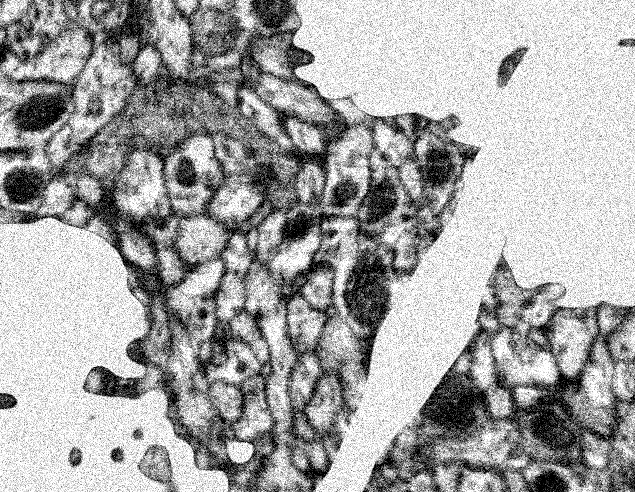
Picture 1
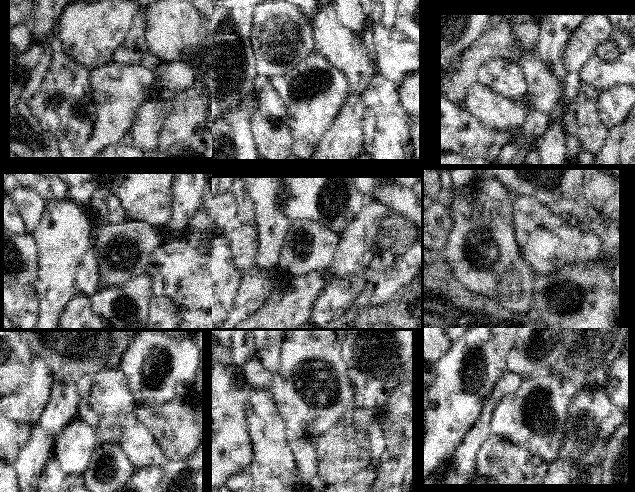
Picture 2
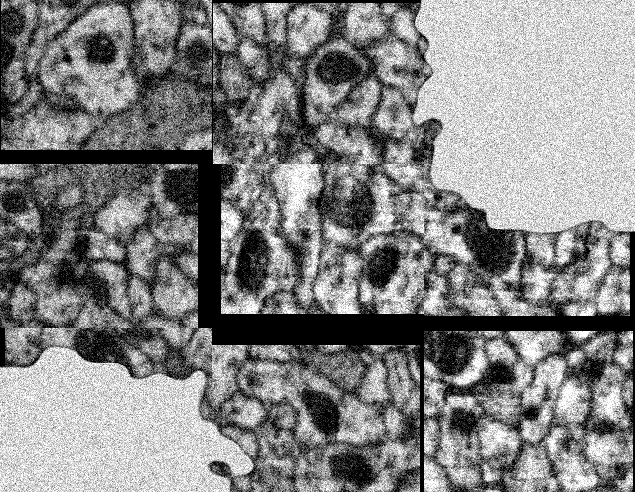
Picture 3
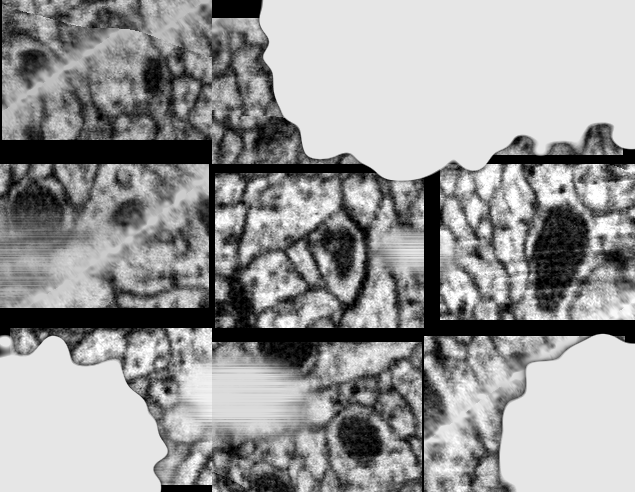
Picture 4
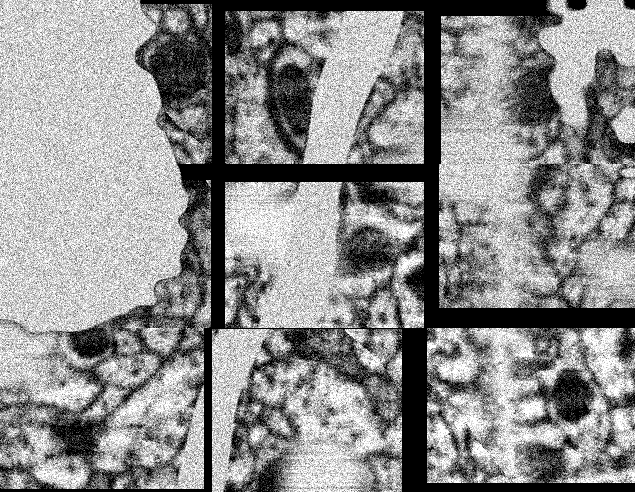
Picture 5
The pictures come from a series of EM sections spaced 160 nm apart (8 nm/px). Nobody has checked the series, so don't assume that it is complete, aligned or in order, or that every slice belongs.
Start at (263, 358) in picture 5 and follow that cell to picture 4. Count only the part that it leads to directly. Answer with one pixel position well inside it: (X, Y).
(184, 91)

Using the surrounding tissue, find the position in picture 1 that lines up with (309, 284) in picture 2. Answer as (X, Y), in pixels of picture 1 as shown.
(303, 96)

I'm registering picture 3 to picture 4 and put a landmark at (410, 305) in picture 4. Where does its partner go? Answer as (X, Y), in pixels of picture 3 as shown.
(252, 136)

